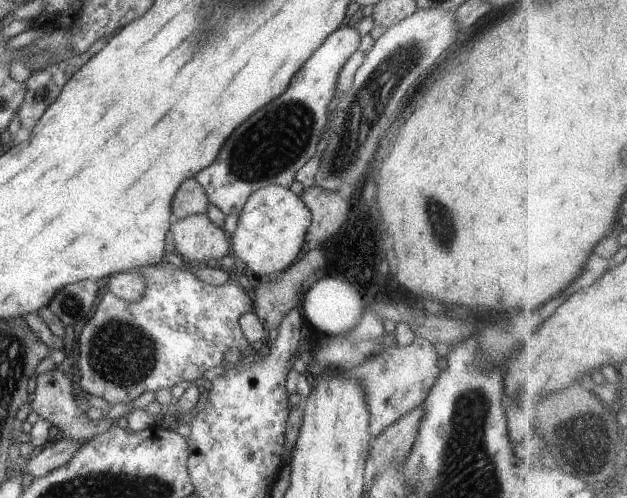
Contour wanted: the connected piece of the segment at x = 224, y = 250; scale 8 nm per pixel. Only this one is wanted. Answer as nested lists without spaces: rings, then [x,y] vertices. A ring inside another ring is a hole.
[[[194,214],[179,219],[169,230],[184,261],[204,265],[208,260],[220,261],[231,253],[229,234],[207,215]]]

